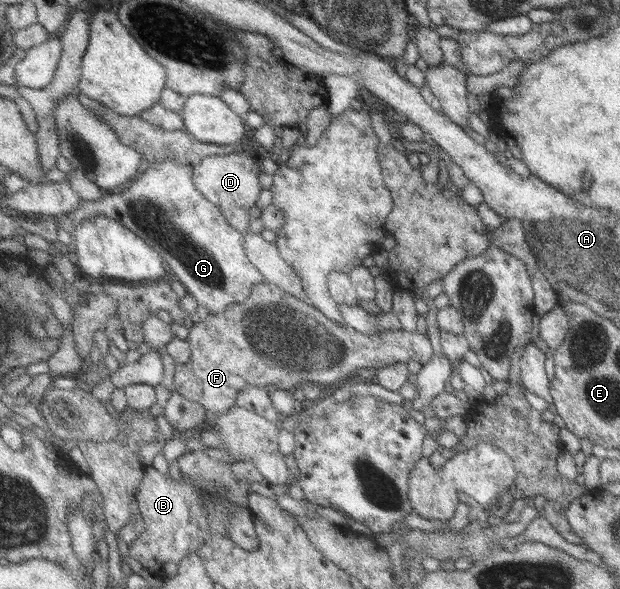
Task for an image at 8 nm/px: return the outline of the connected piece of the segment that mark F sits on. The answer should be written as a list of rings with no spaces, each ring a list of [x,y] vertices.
[[[264,281],[264,283],[259,286],[255,286],[250,297],[245,299],[243,303],[237,303],[233,306],[229,306],[225,311],[215,313],[215,315],[209,313],[205,319],[197,322],[189,331],[190,334],[186,341],[190,344],[192,350],[191,360],[187,363],[176,363],[173,375],[174,391],[179,392],[182,396],[185,396],[185,398],[193,402],[203,405],[205,410],[208,411],[206,423],[209,423],[209,426],[211,427],[213,427],[213,420],[215,420],[215,418],[219,418],[219,414],[223,414],[227,412],[227,410],[231,410],[231,408],[238,405],[239,392],[247,386],[257,386],[262,388],[275,386],[278,389],[294,391],[306,384],[315,383],[331,389],[356,379],[356,373],[365,369],[365,367],[374,367],[375,369],[379,369],[383,366],[389,366],[395,362],[406,364],[411,361],[422,364],[433,355],[430,343],[424,335],[402,330],[383,330],[381,333],[378,333],[378,335],[363,335],[363,333],[359,333],[359,331],[356,331],[353,327],[345,325],[345,323],[339,324],[335,322],[335,320],[329,319],[322,311],[319,311],[318,308],[307,303],[307,301],[297,299],[295,295],[291,295],[290,292],[283,291],[283,288],[277,287],[267,281]]]

